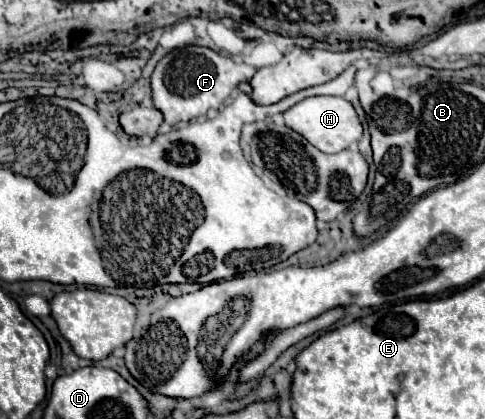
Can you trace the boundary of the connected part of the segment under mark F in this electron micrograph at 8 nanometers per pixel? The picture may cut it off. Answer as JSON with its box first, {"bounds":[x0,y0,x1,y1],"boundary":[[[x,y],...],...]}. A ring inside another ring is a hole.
{"bounds":[151,46,255,126],"boundary":[[[185,46],[181,50],[169,52],[155,66],[151,76],[153,104],[163,112],[165,122],[169,122],[171,126],[189,122],[191,118],[205,116],[209,108],[219,108],[219,104],[231,94],[231,90],[241,82],[251,80],[255,72],[255,66],[235,62],[233,58],[223,56],[215,50],[203,46]]]}

